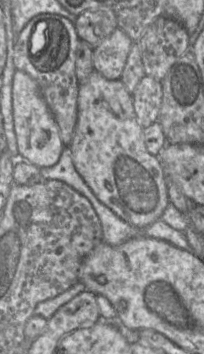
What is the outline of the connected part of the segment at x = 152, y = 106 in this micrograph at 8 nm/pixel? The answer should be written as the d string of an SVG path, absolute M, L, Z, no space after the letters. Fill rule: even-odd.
M144 75L136 86L132 96L134 110L141 127L144 129L154 122L158 122L158 114L162 102L161 81Z

